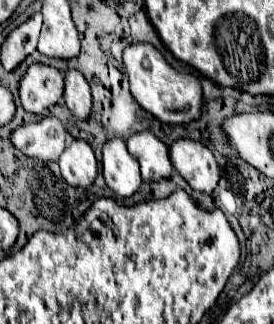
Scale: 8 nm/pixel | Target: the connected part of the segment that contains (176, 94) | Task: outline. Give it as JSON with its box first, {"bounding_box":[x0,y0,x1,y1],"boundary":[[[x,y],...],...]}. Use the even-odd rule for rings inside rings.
{"bounding_box":[124,44,202,124],"boundary":[[[130,44],[124,50],[124,68],[130,80],[130,92],[134,100],[154,118],[168,124],[186,124],[198,120],[202,110],[202,88],[198,78],[192,74],[176,72],[172,66],[168,66],[164,56],[154,46]]]}

